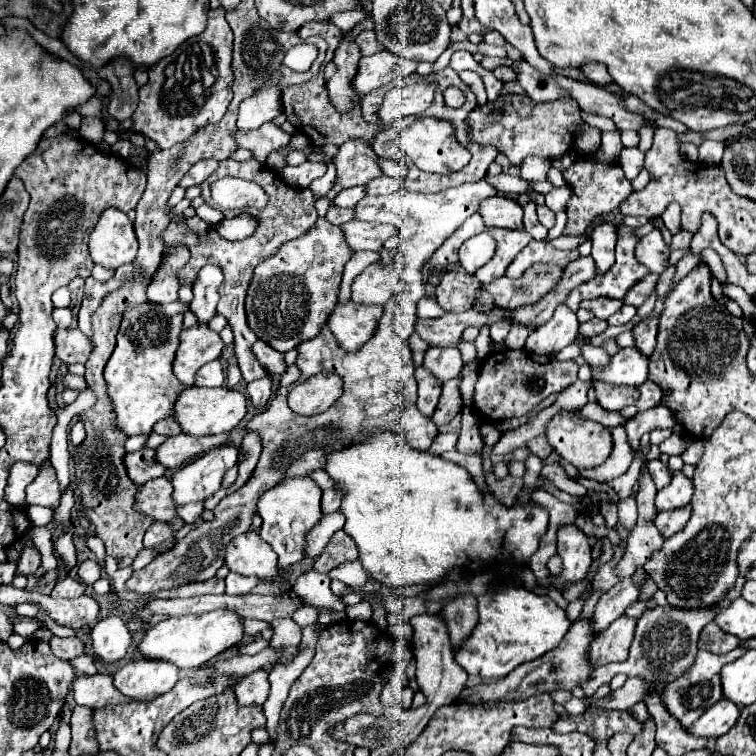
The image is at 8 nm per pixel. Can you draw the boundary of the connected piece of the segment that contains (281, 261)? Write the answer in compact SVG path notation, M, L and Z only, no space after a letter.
M319 218L307 234L283 244L275 256L255 268L245 302L249 328L259 340L283 354L315 338L335 308L343 268L351 256L353 250L345 242L343 230L327 218Z

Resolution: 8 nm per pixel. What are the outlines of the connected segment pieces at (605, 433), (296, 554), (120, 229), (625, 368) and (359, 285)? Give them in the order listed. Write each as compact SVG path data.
M567 410L555 414L545 430L545 436L549 440L549 444L555 448L555 452L567 460L569 464L573 464L577 470L585 470L585 468L595 468L599 464L603 464L607 460L607 456L611 454L613 442L611 442L611 428L593 422L593 420L583 420L577 414L567 414Z
M283 478L277 486L269 488L261 494L257 502L259 516L263 518L263 526L259 530L261 538L277 552L279 566L287 568L303 560L303 544L305 534L321 520L321 490L311 478Z
M117 208L103 210L97 226L89 236L89 254L95 264L117 270L119 266L133 262L137 256L137 236L133 222L125 212Z
M637 348L619 350L605 368L591 368L591 378L607 382L611 386L641 386L647 380L649 358Z
M373 262L353 280L353 300L363 304L385 304L393 294L393 288L399 280L397 273L402 271L401 268L395 262L389 266L383 262Z

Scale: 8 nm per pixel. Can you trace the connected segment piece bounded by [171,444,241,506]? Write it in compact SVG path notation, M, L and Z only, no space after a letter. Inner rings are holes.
M223 444L179 468L171 476L175 504L203 502L213 496L221 488L225 472L237 464L237 454L241 454L237 446Z

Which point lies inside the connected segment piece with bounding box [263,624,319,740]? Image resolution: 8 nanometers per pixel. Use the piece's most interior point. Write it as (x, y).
(282, 678)

